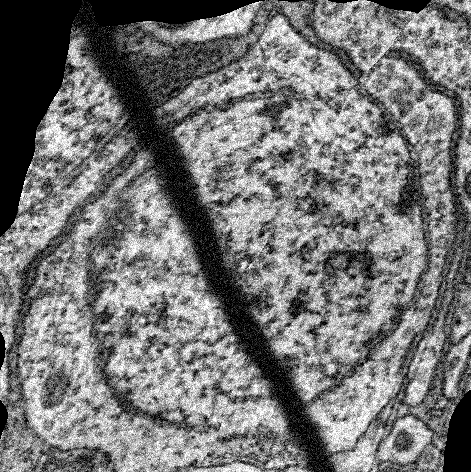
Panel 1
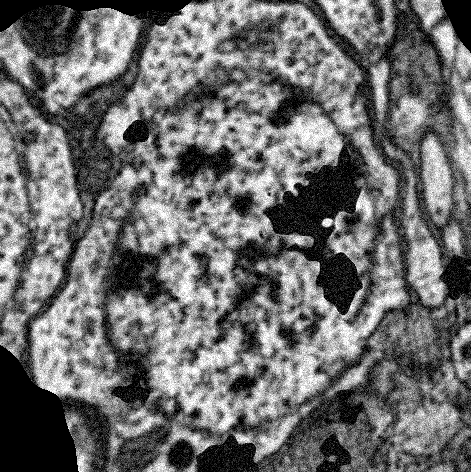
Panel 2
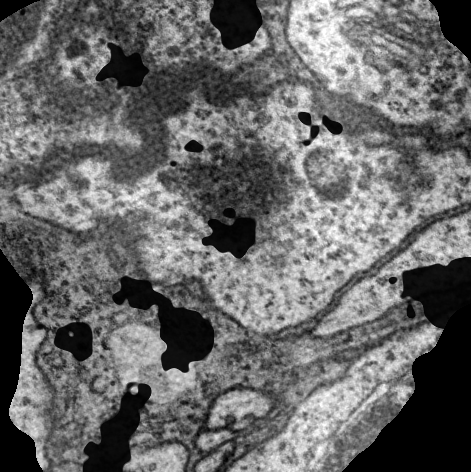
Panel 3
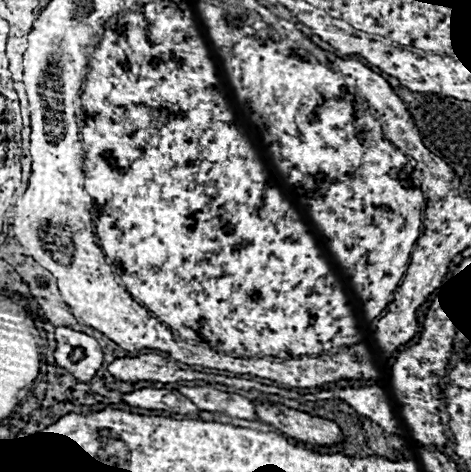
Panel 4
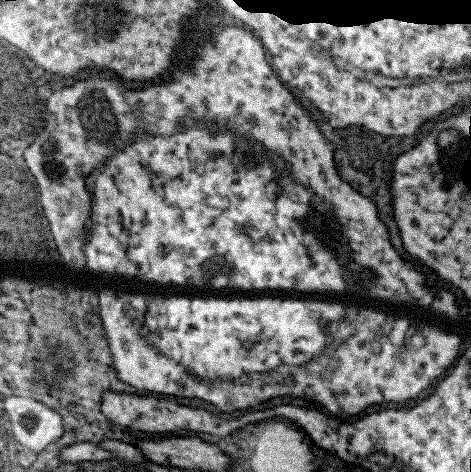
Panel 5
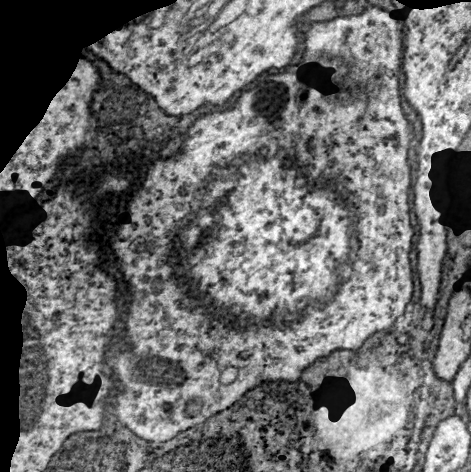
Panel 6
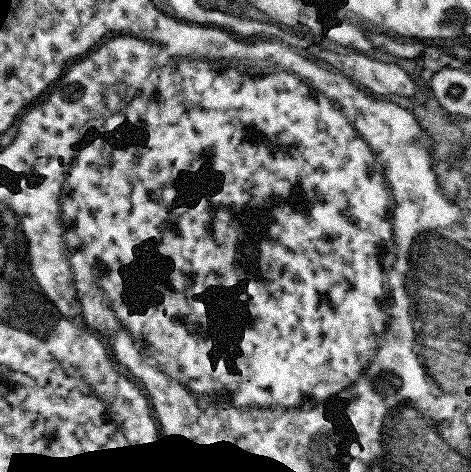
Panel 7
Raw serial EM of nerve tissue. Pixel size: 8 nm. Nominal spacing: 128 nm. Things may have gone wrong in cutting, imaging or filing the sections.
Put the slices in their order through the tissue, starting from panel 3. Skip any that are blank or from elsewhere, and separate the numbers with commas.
3, 6, 5, 2, 7, 1, 4

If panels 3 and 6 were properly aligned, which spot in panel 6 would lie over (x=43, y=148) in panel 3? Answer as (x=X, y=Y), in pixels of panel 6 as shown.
(x=124, y=382)

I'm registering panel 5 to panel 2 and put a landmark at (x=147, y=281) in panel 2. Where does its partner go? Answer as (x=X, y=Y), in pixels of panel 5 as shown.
(x=246, y=164)

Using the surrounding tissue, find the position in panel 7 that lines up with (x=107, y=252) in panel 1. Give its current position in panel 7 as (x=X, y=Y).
(x=208, y=397)

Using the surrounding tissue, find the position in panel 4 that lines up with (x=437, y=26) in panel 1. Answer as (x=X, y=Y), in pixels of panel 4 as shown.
(x=454, y=367)

